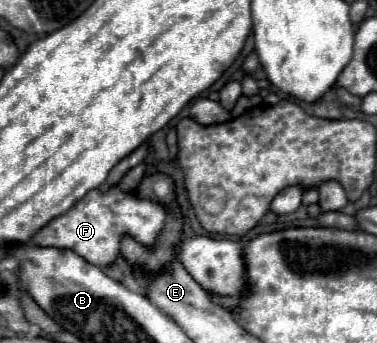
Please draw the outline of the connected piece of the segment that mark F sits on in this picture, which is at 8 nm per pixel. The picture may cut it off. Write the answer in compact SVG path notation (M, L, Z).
M112 185L106 193L98 189L90 191L68 213L52 219L44 229L40 229L32 237L32 245L72 249L96 267L110 267L120 255L120 241L124 235L130 235L146 249L152 249L152 245L156 245L160 231L164 229L164 223L166 209L160 203L148 201L134 191L120 191L118 185Z

